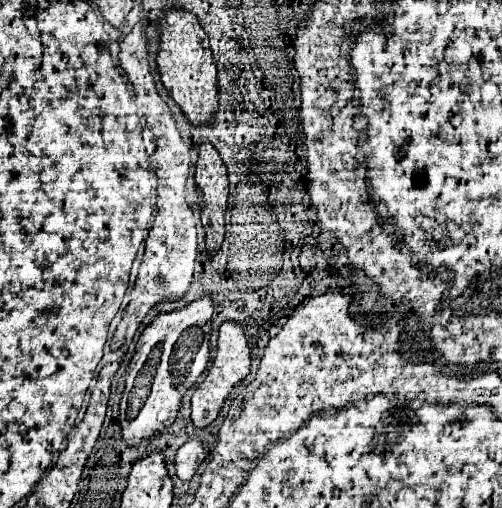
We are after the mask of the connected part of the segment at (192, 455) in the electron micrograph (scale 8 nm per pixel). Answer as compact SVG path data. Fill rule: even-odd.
M190 438L188 442L184 442L178 452L176 452L176 474L182 482L188 482L196 470L200 468L200 464L204 462L204 446L200 440Z

